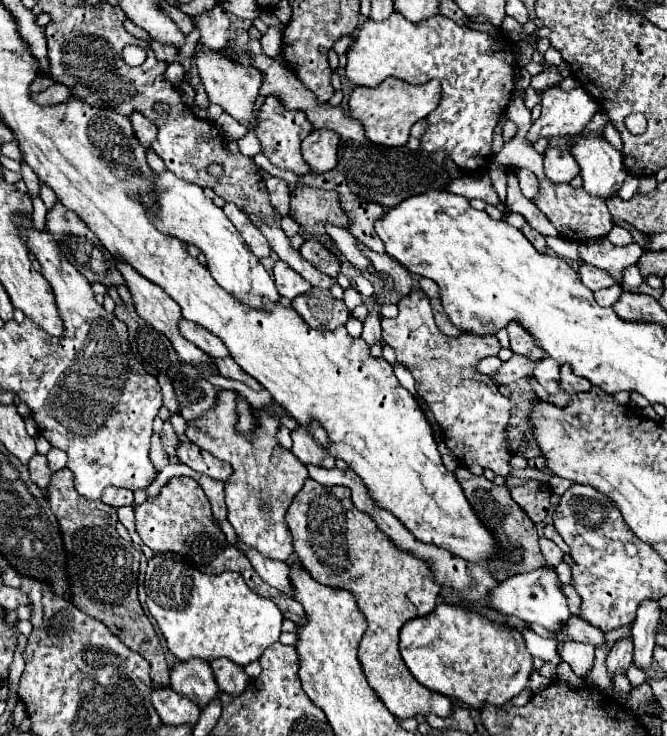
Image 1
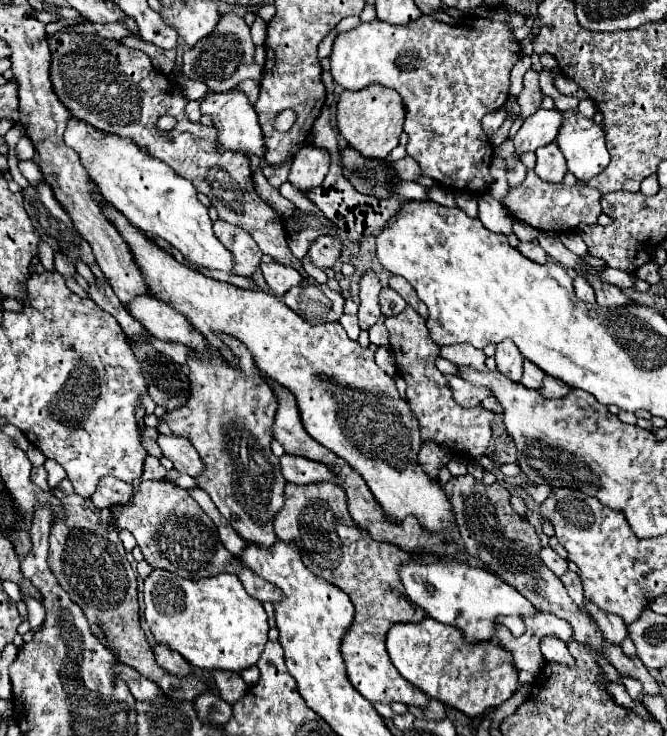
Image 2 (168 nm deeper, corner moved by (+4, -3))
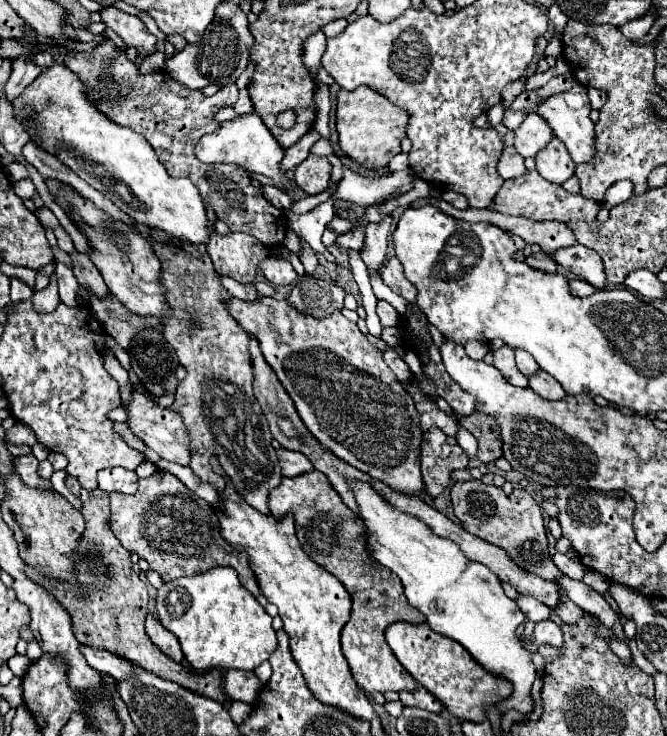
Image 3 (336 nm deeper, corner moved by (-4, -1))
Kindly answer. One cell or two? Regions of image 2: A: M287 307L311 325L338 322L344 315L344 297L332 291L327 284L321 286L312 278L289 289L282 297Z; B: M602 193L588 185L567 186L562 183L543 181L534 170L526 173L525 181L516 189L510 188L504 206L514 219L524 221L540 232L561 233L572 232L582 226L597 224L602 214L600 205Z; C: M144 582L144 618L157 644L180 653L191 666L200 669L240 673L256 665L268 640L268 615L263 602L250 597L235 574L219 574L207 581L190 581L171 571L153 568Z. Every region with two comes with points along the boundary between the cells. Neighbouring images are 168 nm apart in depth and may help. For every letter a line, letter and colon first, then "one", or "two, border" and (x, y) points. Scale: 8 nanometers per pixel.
A: one
B: one
C: one

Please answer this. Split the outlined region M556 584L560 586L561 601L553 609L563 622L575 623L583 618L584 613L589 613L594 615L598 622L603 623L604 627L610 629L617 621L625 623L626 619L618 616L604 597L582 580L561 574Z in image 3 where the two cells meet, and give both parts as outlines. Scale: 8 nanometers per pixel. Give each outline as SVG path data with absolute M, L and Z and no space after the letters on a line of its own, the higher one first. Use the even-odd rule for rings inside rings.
M561 574L556 580L560 590L565 591L567 598L579 606L584 613L594 615L604 627L612 628L617 621L624 624L625 618L618 616L604 597L595 589L588 587L582 580L572 579L568 575Z
M560 590L561 601L559 605L554 609L555 613L561 617L561 620L565 623L575 623L579 621L579 619L583 618L584 611L576 606L575 603L571 602L569 598L567 598L565 591Z

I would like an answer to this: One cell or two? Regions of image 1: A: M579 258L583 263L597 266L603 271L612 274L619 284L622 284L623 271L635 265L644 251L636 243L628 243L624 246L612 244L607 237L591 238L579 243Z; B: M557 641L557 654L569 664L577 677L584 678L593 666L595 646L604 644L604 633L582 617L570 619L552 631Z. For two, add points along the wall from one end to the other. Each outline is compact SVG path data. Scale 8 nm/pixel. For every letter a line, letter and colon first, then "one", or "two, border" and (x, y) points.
A: one
B: two, border (557, 641), (574, 640), (590, 643), (594, 647)

